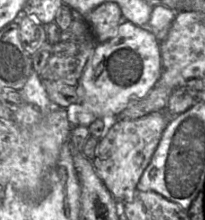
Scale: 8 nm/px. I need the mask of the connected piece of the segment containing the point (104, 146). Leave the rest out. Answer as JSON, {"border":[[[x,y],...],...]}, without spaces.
{"border":[[[162,110],[133,120],[116,119],[109,122],[107,133],[98,140],[96,156],[92,163],[98,176],[117,201],[125,203],[133,196],[170,118],[170,115]]]}

